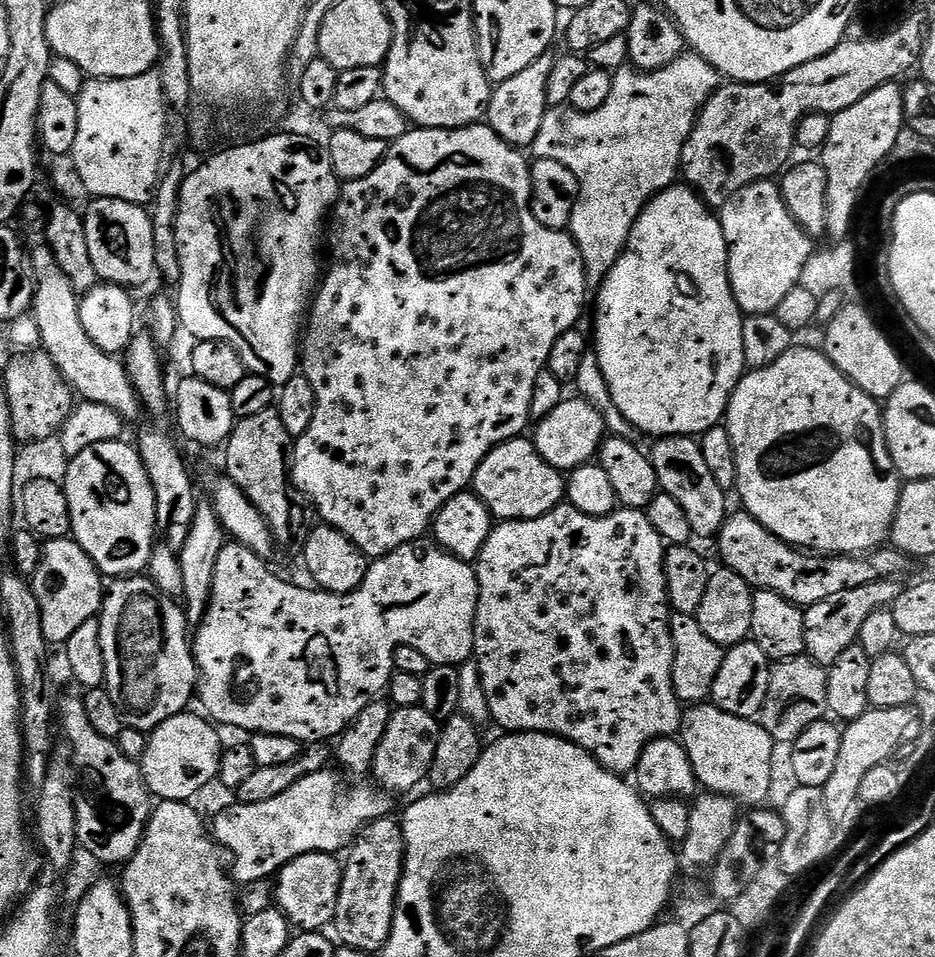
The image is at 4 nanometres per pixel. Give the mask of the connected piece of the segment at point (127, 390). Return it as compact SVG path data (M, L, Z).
M41 242L33 248L31 245L30 259L32 275L36 278L36 293L32 299L30 315L38 326L39 347L52 359L60 377L72 387L73 393L81 401L109 407L128 422L138 419L142 413L140 395L130 382L127 367L121 361L119 364L116 361L119 359L113 353L103 352L94 346L90 334L86 334L86 329L82 327L76 285L63 272L47 243Z

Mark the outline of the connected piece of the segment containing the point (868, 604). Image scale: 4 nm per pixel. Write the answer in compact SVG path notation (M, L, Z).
M894 578L875 580L872 583L844 590L814 603L804 613L806 626L805 653L820 665L830 668L840 658L842 652L859 639L866 618L879 608L887 607L896 600L901 583Z

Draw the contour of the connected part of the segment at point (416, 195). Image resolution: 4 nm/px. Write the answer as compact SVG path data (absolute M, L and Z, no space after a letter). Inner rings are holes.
M481 122L471 124L465 128L418 128L413 127L405 136L398 138L394 143L387 145L384 157L380 165L366 178L349 180L339 189L336 203L330 213L330 227L326 232L326 244L332 247L333 268L323 273L318 284L318 291L310 304L310 311L306 316L306 327L302 332L302 374L314 386L314 422L310 422L310 430L306 434L295 437L292 449L292 459L290 461L290 479L293 489L297 493L306 495L312 499L312 504L316 507L316 512L321 517L323 523L330 525L334 530L346 534L358 550L362 550L369 558L379 558L398 550L398 546L409 544L411 540L421 539L424 532L433 527L438 510L450 502L450 498L457 496L459 492L465 491L471 485L472 479L476 476L476 471L481 462L498 445L504 444L507 440L515 440L525 435L524 427L530 424L530 398L534 398L534 382L538 382L538 374L546 371L548 355L550 350L554 350L554 342L566 330L577 327L581 322L580 315L584 312L584 295L590 292L590 285L584 274L584 259L578 250L578 246L572 241L571 235L567 231L559 228L547 228L534 218L532 213L532 173L529 161L524 161L525 153L521 149L514 148L494 130L488 127L487 123Z

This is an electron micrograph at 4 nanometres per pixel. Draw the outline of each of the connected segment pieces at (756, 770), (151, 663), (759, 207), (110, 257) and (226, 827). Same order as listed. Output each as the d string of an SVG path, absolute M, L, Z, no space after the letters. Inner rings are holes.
M711 702L694 704L683 713L678 739L690 758L697 781L707 791L748 804L744 806L760 806L767 801L764 799L772 792L774 741L755 719L738 718Z
M128 580L109 583L104 593L104 602L100 605L98 619L102 638L102 662L106 662L102 686L108 691L110 698L122 701L125 725L148 734L162 722L179 716L189 707L191 700L193 703L198 688L198 673L196 658L192 655L190 625L183 607L173 597L155 590L133 594L131 584Z
M771 179L759 180L738 190L718 210L720 225L728 243L728 277L740 311L750 316L767 316L775 313L778 302L801 283L803 266L814 253L813 239L800 227L790 214L780 193L779 183Z
M110 197L93 199L88 209L83 209L86 245L93 270L101 281L121 286L144 284L157 275L154 262L154 230L147 207L115 200Z
M332 771L312 772L306 778L294 782L294 786L290 786L290 790L278 794L278 798L270 798L270 802L258 802L257 804L233 803L233 808L222 809L217 814L216 821L213 824L211 821L211 835L217 845L230 857L230 875L237 885L275 877L280 869L302 854L314 854L315 852L343 853L367 824L393 815L393 793L385 792L383 788L372 782L356 782L353 783L356 784L353 788L347 788L340 781L341 773Z

